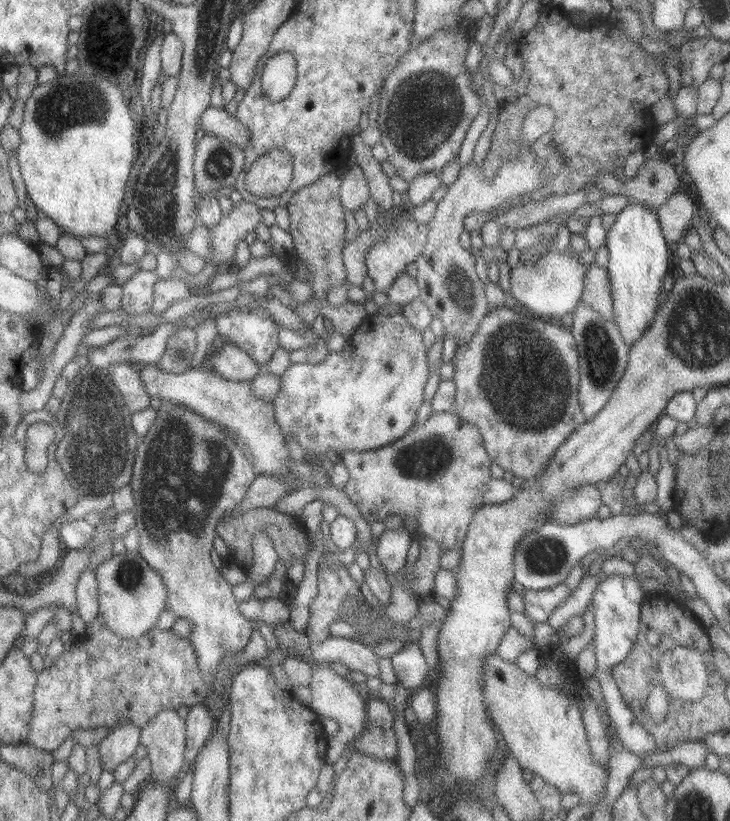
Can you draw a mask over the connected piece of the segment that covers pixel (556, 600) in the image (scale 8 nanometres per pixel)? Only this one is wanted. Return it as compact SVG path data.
M562 583L556 584L545 590L523 589L521 602L523 602L523 614L533 623L545 623L549 615L553 613L569 596L569 590Z

